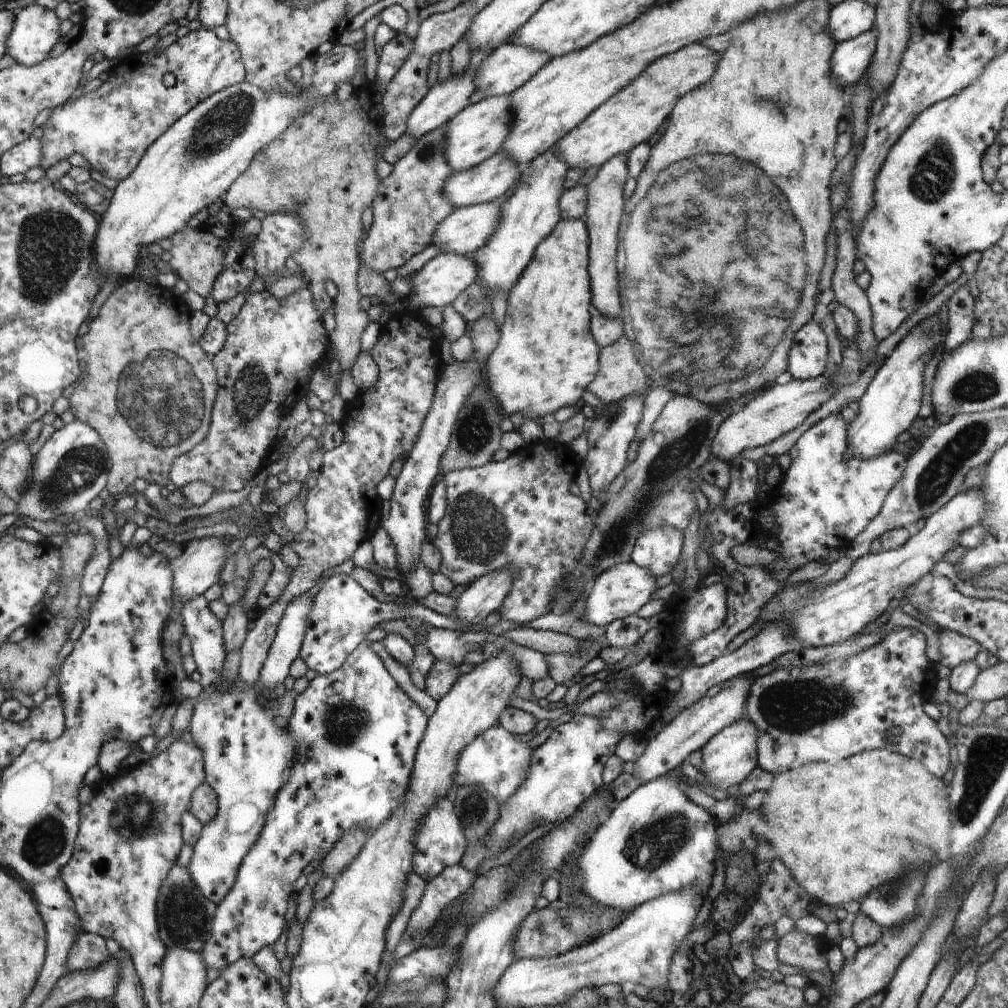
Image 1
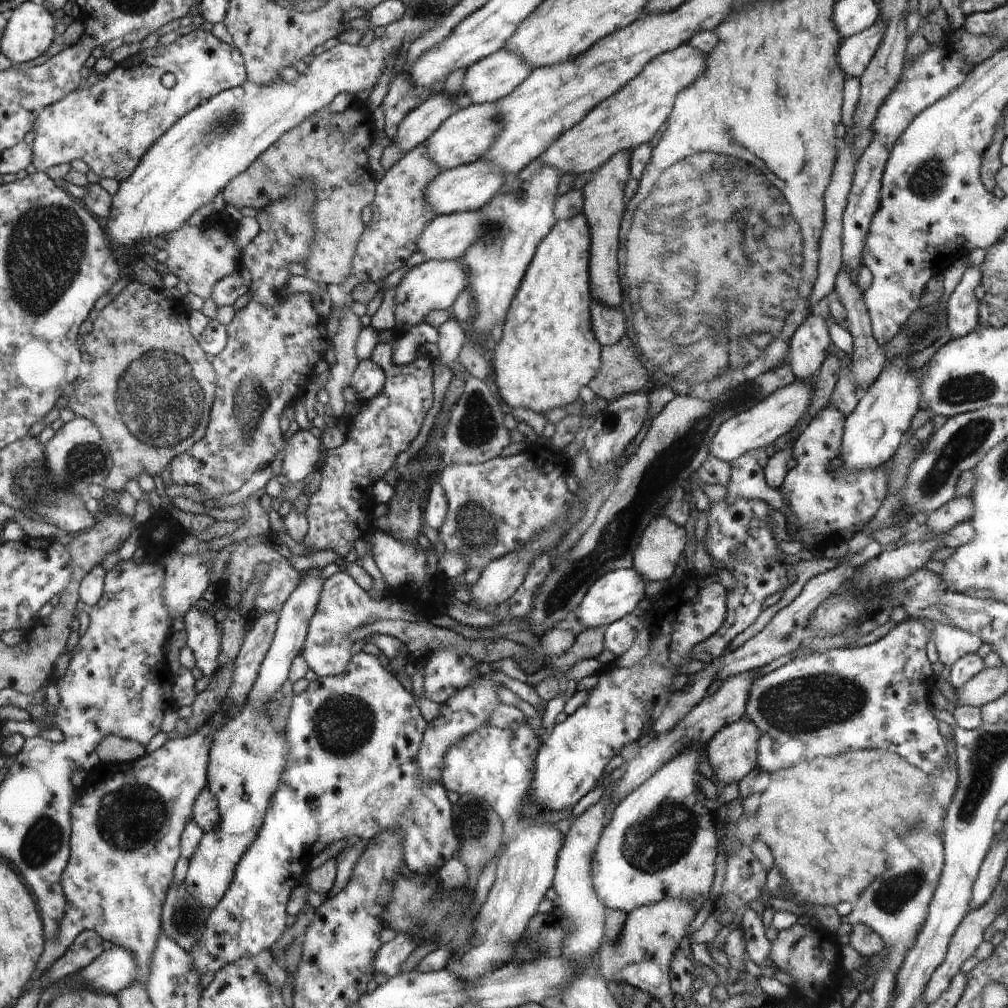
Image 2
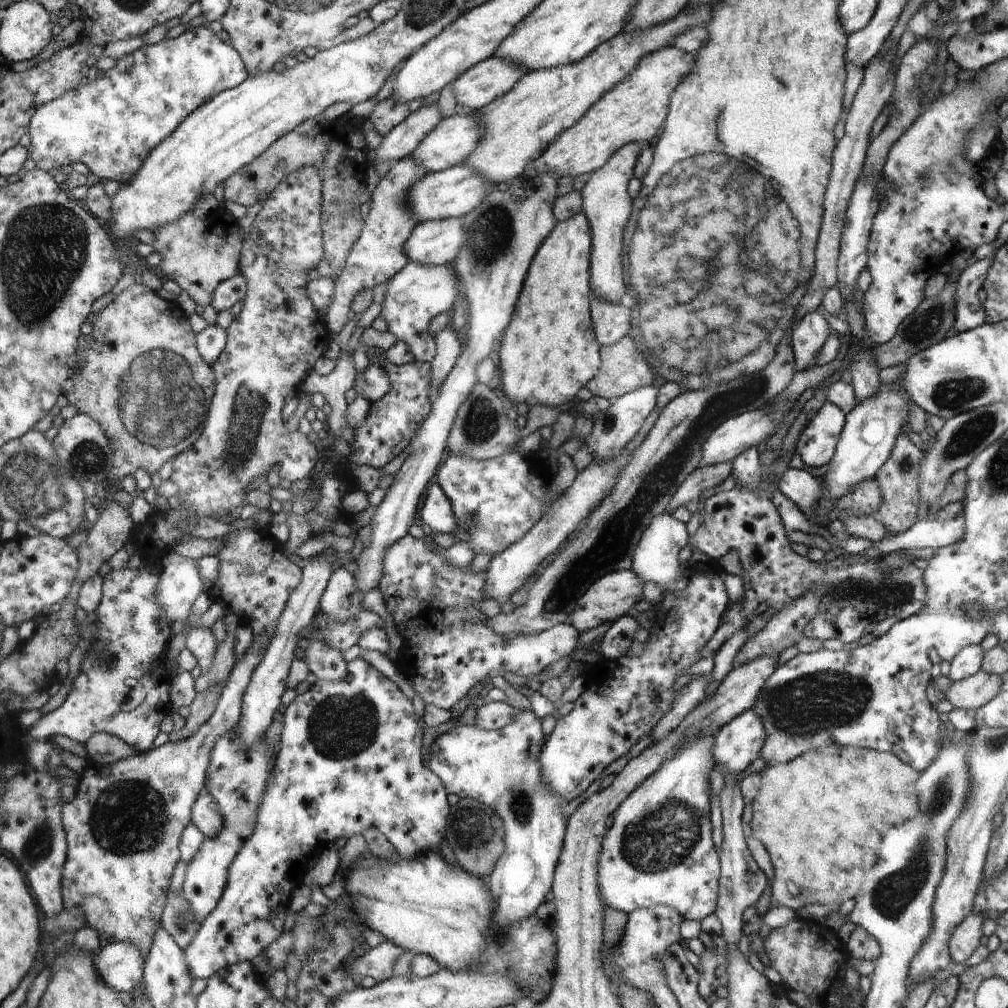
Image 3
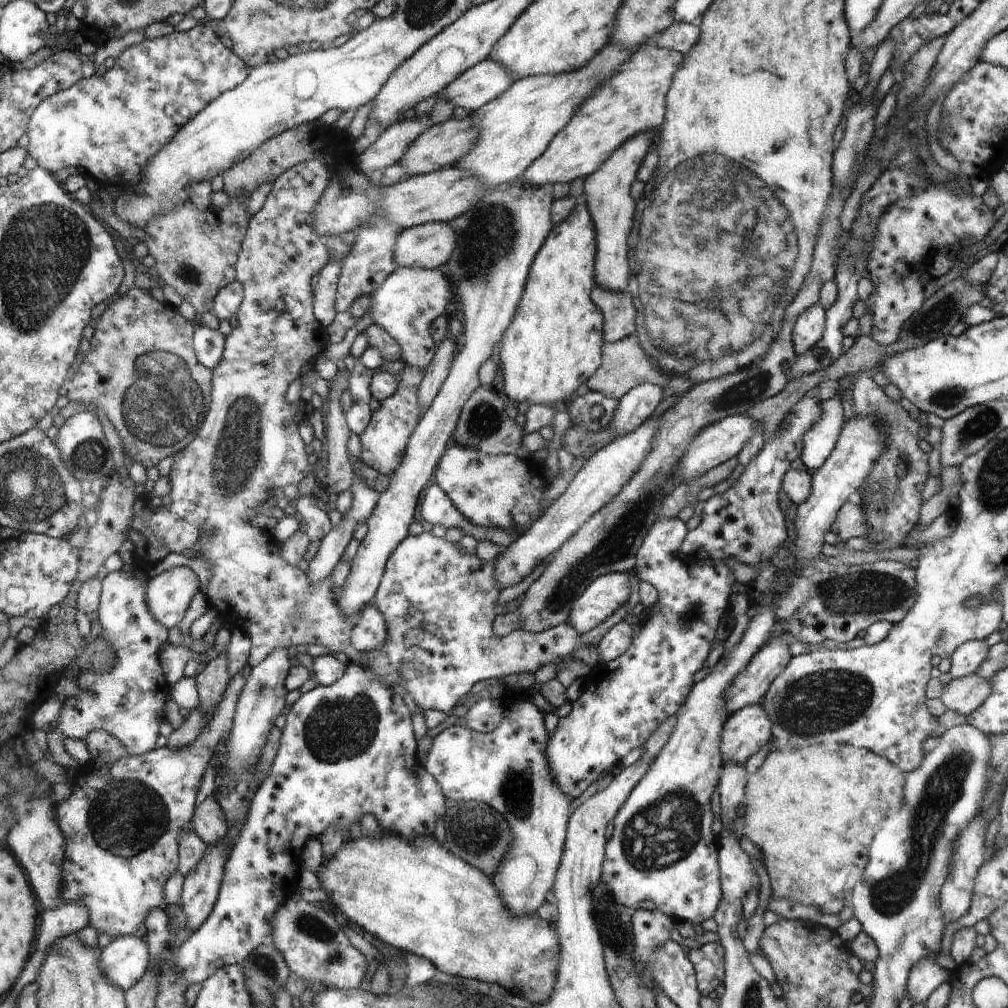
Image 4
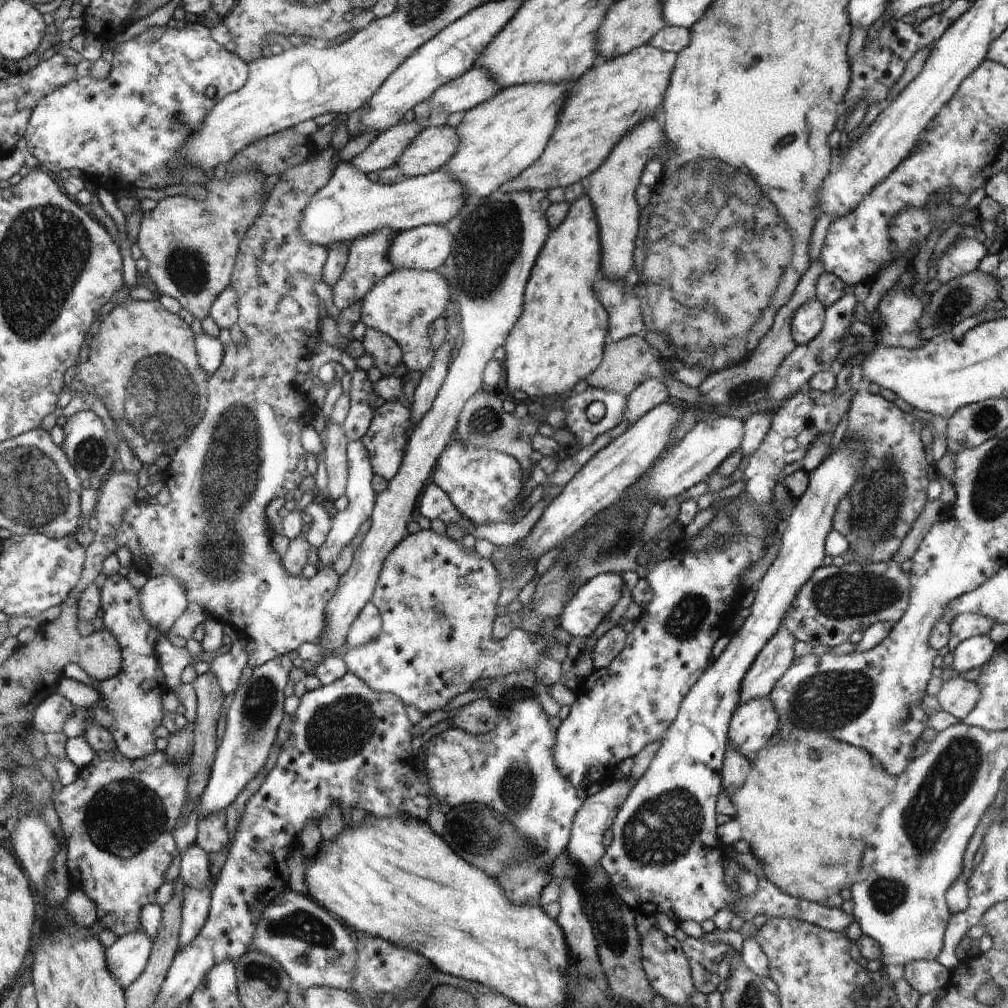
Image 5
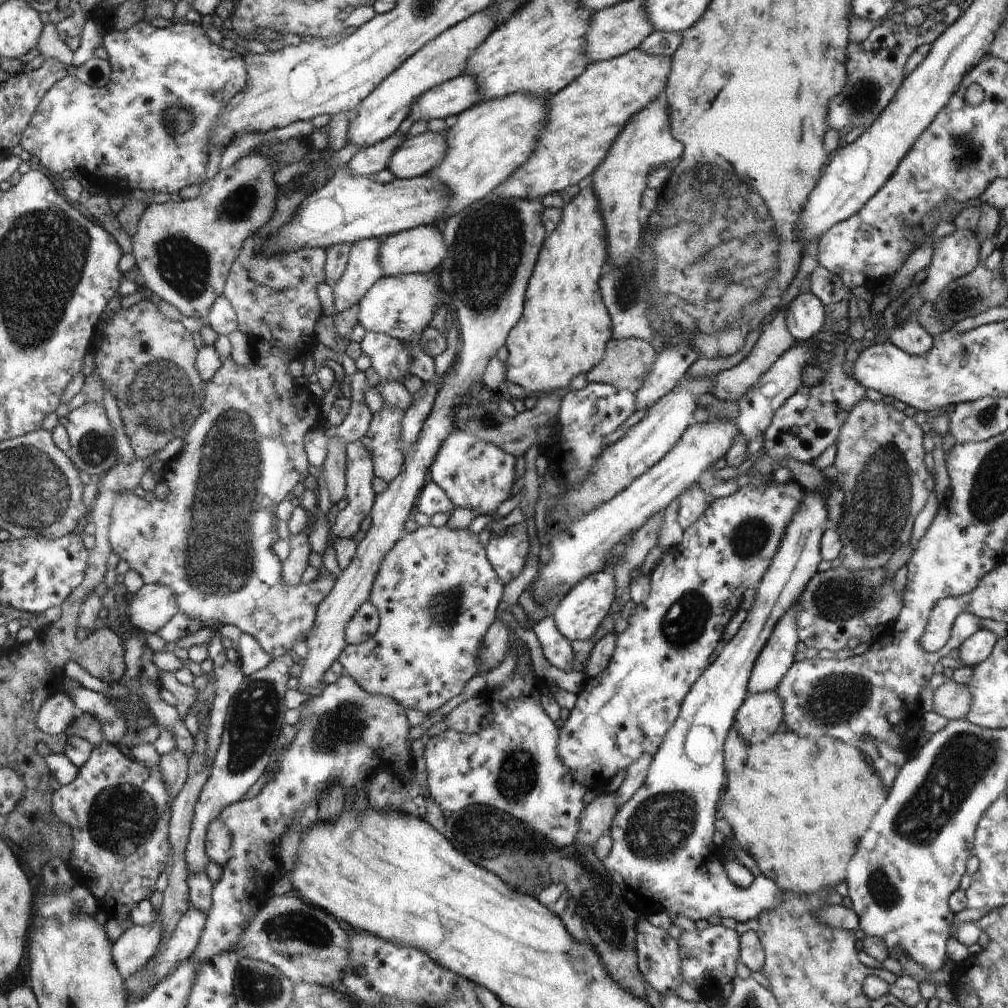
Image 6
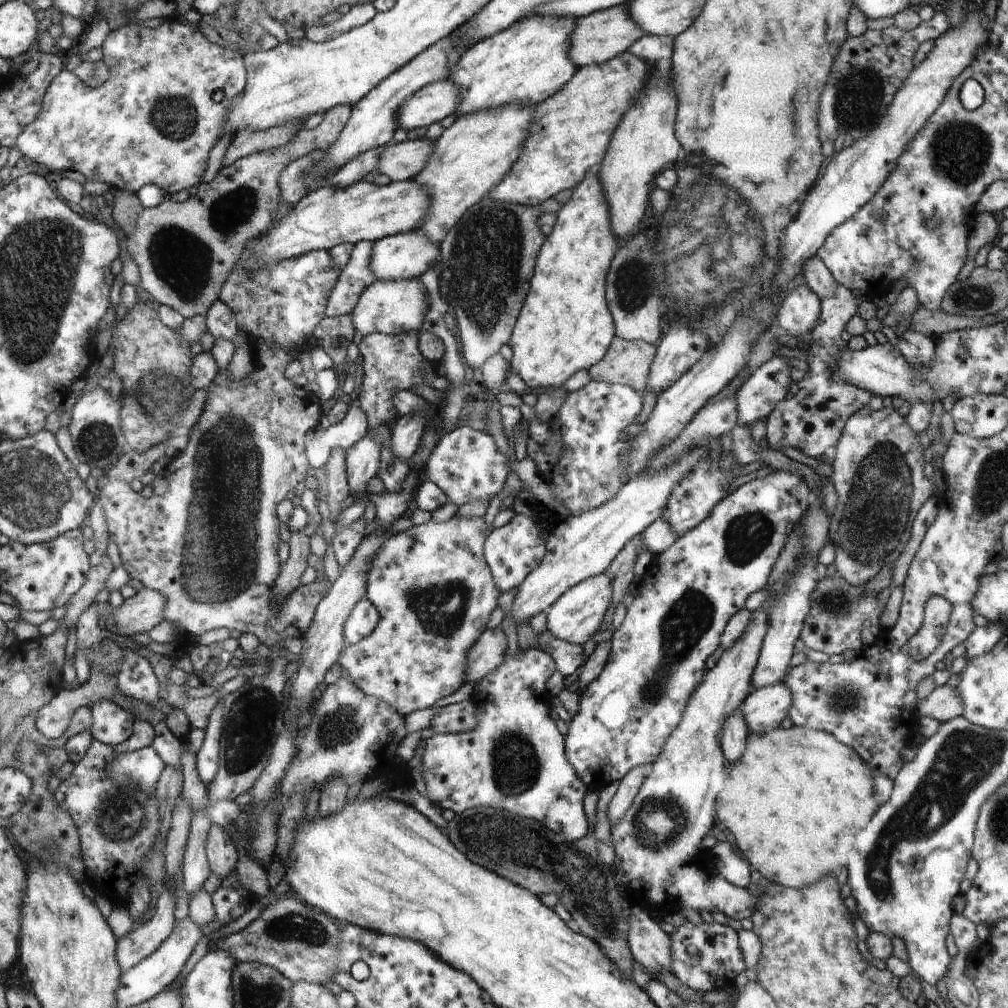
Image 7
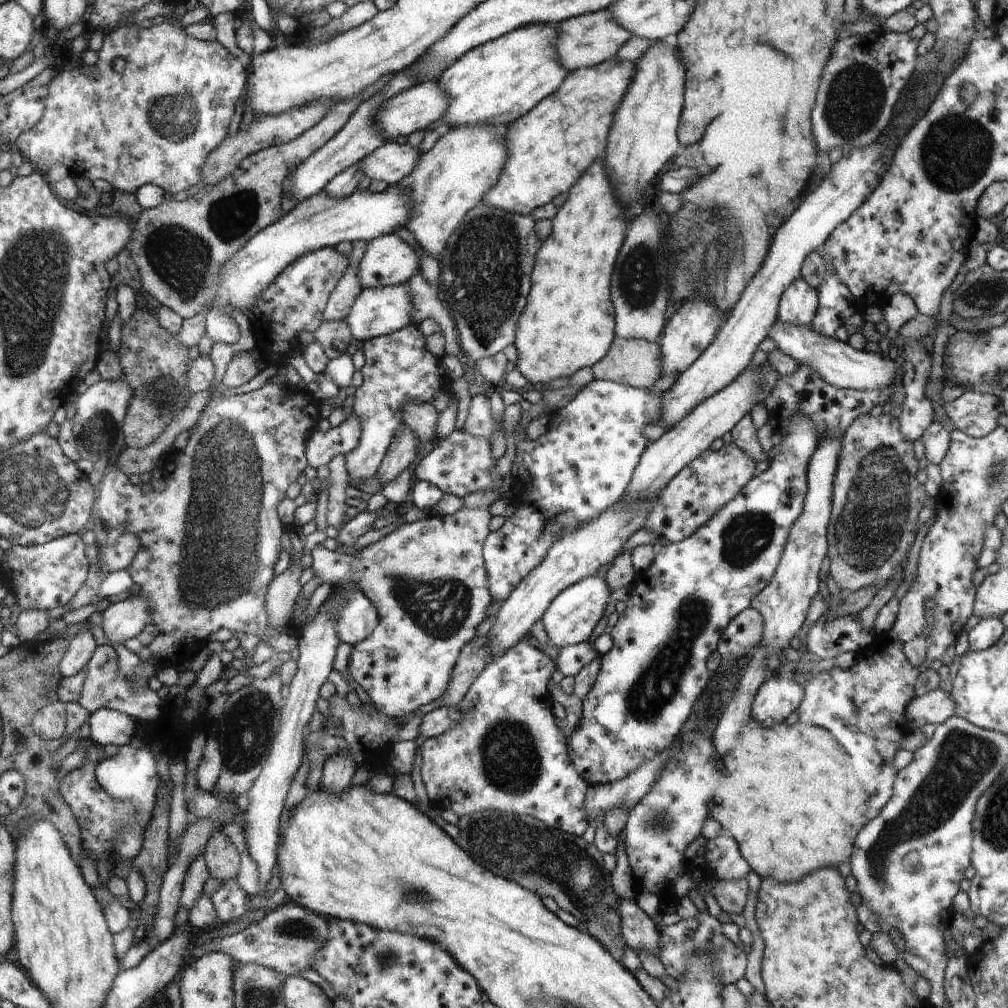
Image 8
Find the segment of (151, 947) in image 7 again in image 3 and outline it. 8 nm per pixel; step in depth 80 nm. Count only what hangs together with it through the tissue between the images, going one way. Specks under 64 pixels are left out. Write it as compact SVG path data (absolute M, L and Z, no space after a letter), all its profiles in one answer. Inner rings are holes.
M132 942L108 943L96 954L94 966L114 991L131 993L143 983L145 957Z

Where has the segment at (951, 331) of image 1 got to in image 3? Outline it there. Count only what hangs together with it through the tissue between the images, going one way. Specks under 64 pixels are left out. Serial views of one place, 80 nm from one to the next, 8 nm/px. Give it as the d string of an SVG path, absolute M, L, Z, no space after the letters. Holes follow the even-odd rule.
M996 251L991 252L984 259L972 259L959 274L956 282L956 302L954 302L956 314L954 314L953 326L958 333L973 330L985 323L986 312L977 294L986 282L994 256Z

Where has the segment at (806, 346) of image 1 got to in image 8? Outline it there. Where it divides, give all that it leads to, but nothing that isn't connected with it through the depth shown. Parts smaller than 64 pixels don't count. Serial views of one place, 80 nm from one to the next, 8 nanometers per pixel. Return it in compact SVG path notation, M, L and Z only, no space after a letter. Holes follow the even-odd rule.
M801 276L784 292L778 316L783 323L810 326L818 308L817 290Z

